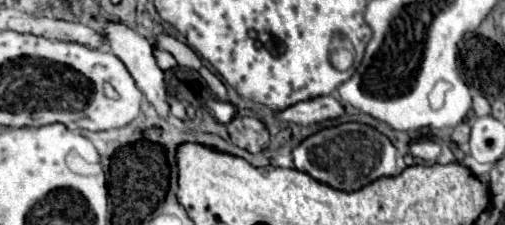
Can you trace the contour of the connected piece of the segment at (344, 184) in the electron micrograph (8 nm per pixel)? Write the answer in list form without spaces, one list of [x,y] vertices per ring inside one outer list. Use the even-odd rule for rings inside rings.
[[[343,123],[337,127],[323,129],[307,137],[295,151],[293,161],[297,171],[309,173],[313,179],[331,185],[341,191],[357,191],[379,177],[395,175],[395,147],[391,141],[369,125]],[[353,175],[353,185],[351,185]]]

